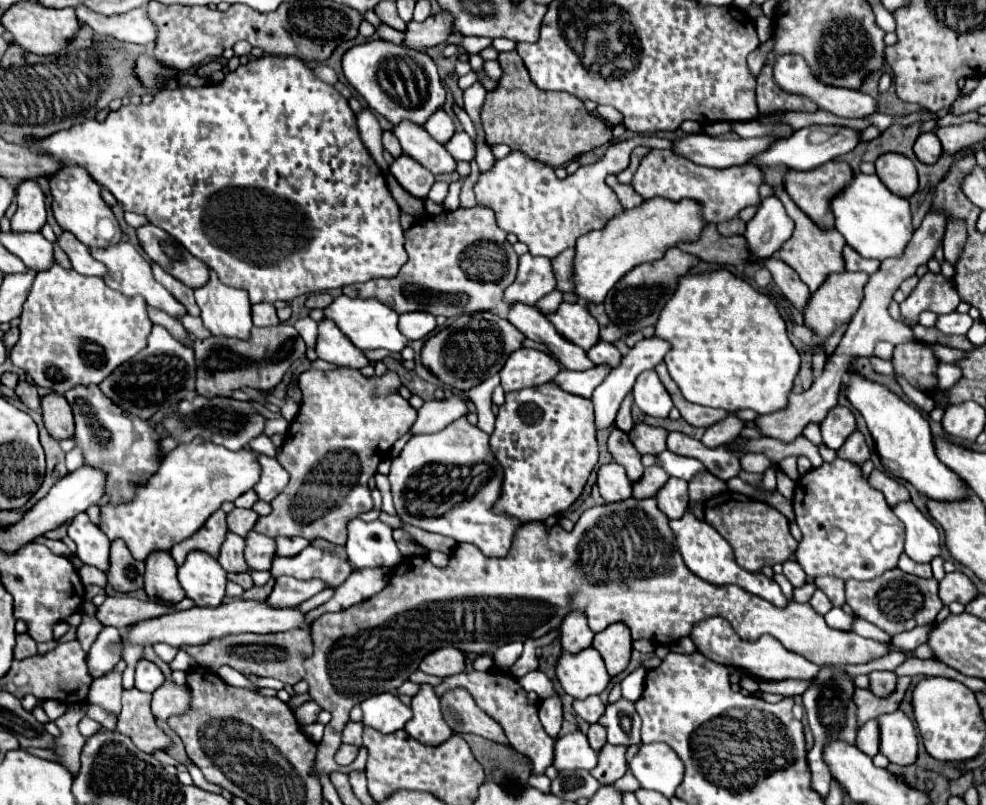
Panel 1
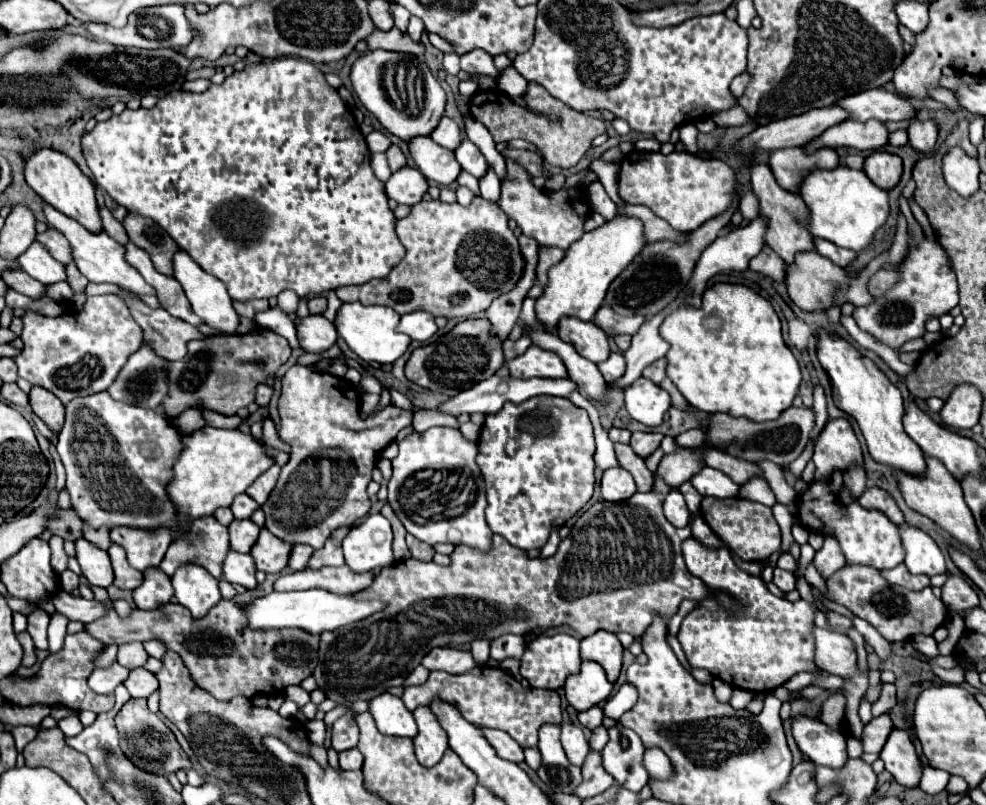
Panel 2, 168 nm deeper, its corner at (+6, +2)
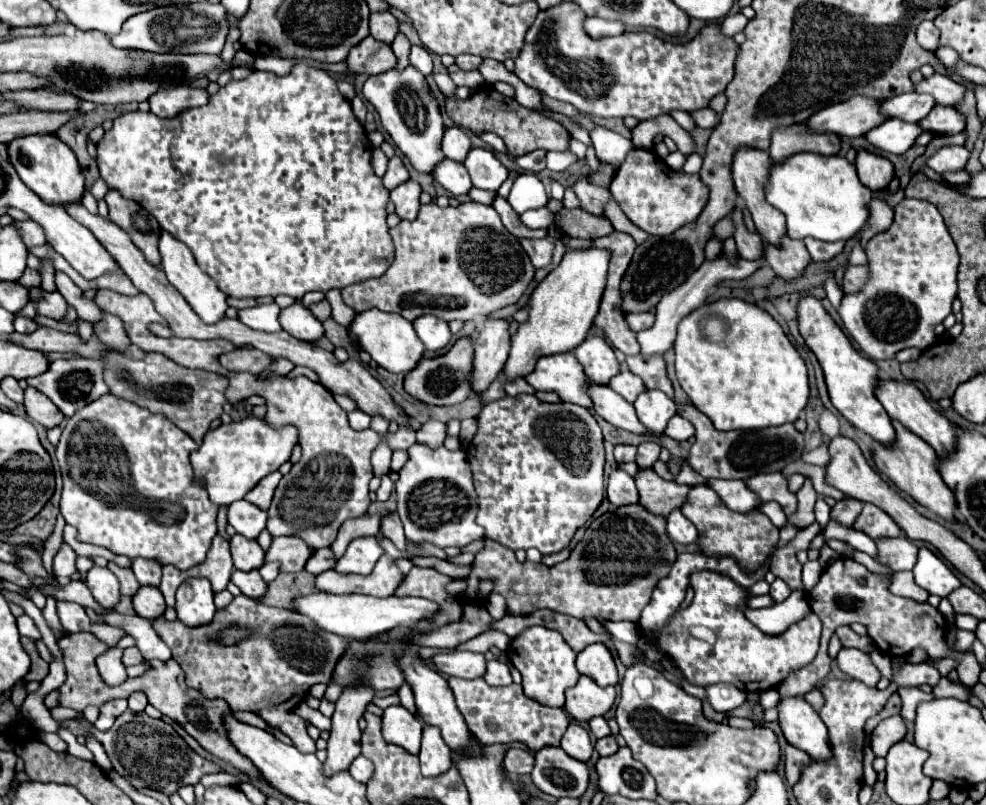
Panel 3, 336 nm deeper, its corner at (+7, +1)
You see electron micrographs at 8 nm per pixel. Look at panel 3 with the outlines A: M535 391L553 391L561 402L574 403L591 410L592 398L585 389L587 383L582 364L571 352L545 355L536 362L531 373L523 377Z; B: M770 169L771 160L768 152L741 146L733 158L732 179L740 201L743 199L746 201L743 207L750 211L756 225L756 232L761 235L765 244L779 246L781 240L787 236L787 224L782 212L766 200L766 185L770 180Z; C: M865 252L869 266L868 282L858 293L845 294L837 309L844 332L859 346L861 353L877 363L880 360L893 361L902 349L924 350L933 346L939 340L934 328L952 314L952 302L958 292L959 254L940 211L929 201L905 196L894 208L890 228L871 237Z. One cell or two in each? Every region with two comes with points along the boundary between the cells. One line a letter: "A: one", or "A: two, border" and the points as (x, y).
A: one
B: one
C: one

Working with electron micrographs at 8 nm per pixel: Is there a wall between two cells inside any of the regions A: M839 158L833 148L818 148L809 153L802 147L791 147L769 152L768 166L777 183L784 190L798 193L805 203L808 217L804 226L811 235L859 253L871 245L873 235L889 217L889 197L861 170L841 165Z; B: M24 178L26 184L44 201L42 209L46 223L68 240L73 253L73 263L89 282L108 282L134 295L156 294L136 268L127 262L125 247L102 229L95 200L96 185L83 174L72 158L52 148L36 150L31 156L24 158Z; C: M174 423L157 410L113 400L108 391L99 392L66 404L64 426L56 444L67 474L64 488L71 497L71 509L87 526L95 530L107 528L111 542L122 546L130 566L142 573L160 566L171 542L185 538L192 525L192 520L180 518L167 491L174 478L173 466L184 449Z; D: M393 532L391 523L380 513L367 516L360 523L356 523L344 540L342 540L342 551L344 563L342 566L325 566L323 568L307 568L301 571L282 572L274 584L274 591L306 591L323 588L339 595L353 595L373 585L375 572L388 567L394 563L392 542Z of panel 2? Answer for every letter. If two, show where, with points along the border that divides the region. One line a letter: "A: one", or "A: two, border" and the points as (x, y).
A: two, border (840, 164), (831, 168), (810, 170), (798, 185), (798, 192)
B: two, border (44, 202), (48, 202), (56, 209), (76, 219), (91, 231), (96, 232), (101, 228)
C: two, border (111, 531), (116, 526), (137, 527), (141, 530), (168, 527), (172, 531), (173, 540)
D: two, border (343, 563), (346, 563), (355, 571), (372, 570), (374, 572)

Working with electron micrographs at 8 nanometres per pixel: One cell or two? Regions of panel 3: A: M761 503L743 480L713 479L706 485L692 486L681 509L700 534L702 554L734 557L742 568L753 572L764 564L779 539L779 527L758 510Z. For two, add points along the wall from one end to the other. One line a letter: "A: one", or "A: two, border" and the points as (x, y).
A: two, border (705, 485), (709, 486), (732, 510), (745, 512), (757, 509)

